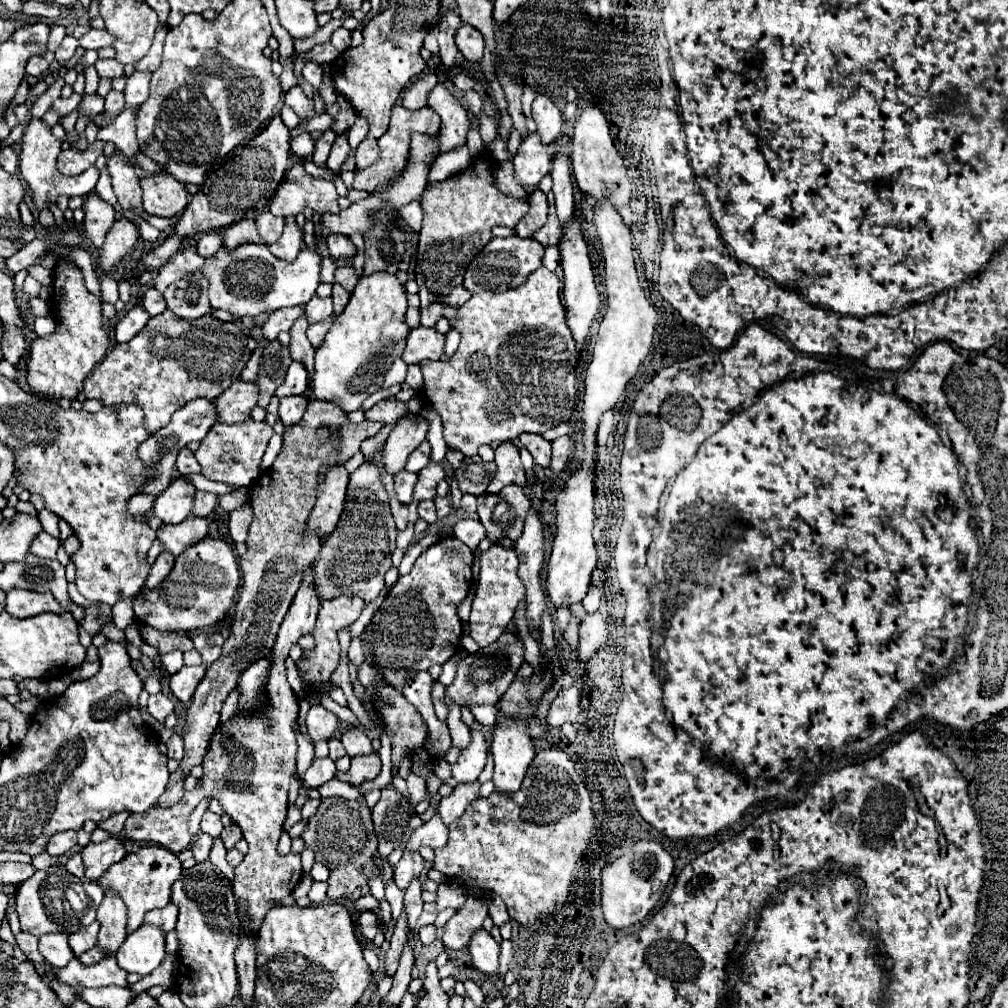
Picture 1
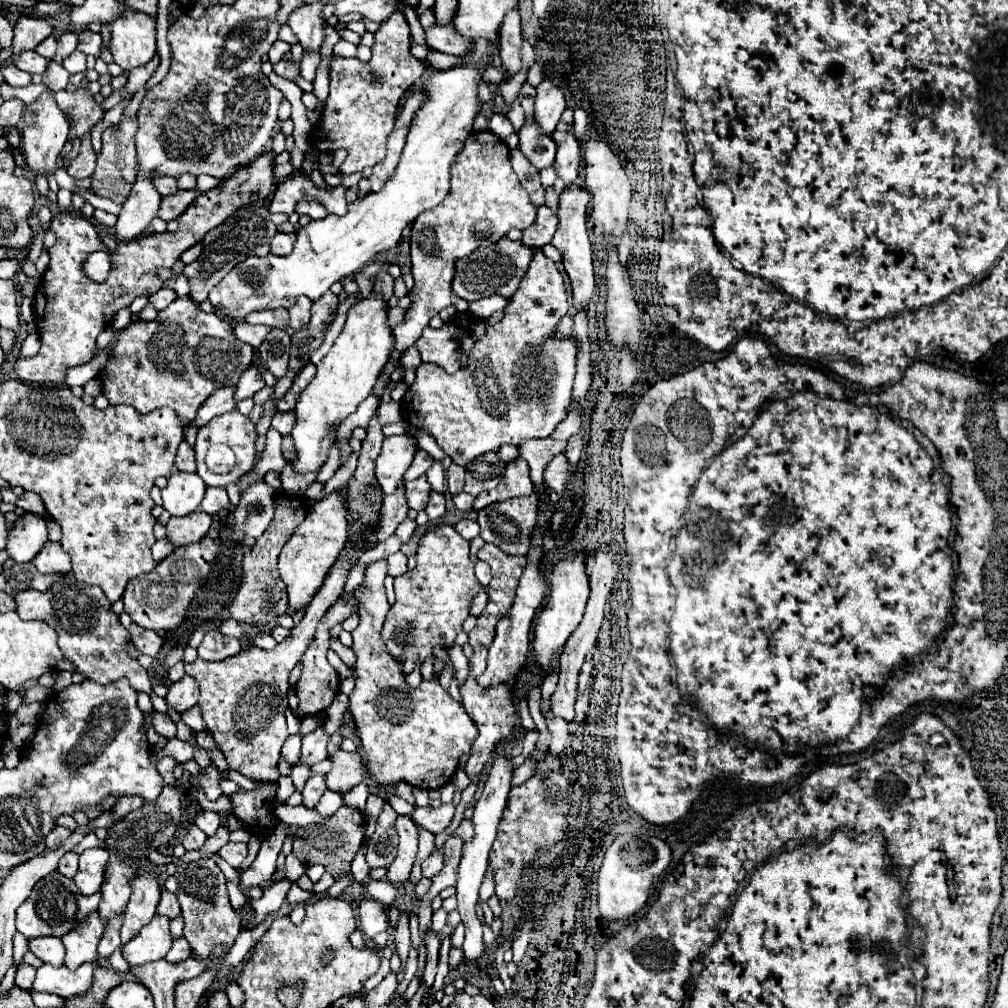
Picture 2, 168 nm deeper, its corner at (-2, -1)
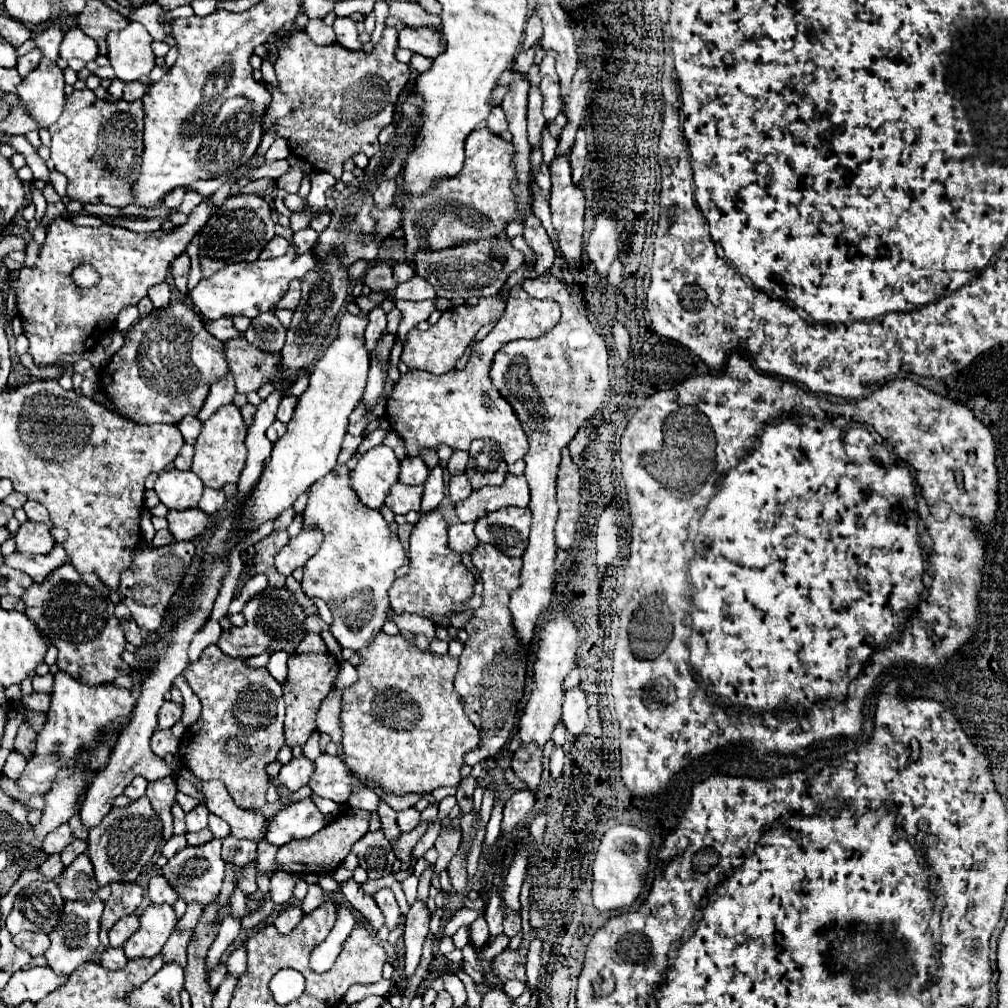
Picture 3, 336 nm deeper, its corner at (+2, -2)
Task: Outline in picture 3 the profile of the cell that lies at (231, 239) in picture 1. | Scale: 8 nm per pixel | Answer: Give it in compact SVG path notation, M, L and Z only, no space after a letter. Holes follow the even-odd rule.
M257 194L229 196L225 204L215 210L215 214L209 218L207 226L201 230L199 236L199 264L201 264L203 278L213 276L227 264L239 260L241 262L257 260L265 244L275 236L273 226L275 222L271 220L271 208L261 196Z

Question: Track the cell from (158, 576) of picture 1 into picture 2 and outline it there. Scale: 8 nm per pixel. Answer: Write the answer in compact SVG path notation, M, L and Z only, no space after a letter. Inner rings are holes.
M159 539L159 541L155 541L155 545L151 547L151 551L153 551L153 559L159 563L163 557L171 555L173 549L175 549L173 543L169 543L167 539Z

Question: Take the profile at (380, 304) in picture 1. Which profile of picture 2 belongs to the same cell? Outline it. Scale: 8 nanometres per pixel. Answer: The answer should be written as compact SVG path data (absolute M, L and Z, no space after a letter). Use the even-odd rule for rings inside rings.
M371 293L367 299L357 301L349 313L341 335L335 339L331 351L317 365L317 373L307 389L301 393L295 415L297 423L289 433L295 447L293 471L309 473L319 471L329 457L329 449L335 441L335 431L345 417L355 413L361 401L365 401L387 365L393 351L393 335L387 325L387 303Z

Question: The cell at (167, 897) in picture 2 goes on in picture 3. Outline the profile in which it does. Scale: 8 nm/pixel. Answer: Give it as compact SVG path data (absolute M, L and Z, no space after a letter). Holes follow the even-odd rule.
M155 876L149 880L149 898L153 904L175 904L177 894L173 894L173 888L165 882L163 876Z

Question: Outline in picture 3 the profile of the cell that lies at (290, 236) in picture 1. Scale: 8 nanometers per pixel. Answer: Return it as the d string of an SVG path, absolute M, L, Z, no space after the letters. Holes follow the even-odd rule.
M275 236L275 238L273 238L273 240L263 248L263 252L259 254L259 258L263 258L263 260L277 258L277 256L281 256L281 254L285 254L285 252L287 252L287 246L289 246L289 242L287 242L285 238Z

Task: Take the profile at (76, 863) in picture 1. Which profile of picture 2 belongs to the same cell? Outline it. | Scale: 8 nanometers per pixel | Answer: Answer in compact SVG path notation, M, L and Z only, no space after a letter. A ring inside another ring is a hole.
M75 851L65 853L65 855L59 859L59 867L57 867L57 871L59 871L61 875L65 875L65 877L71 879L71 877L77 873L77 861L79 861L79 855L77 855Z

